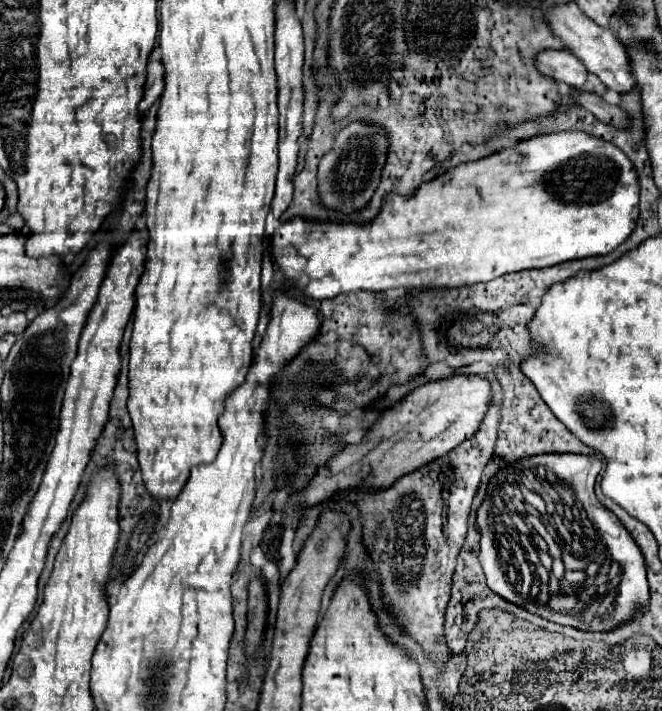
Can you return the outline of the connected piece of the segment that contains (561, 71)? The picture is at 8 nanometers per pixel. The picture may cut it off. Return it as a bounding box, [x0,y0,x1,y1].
[534,49,586,87]

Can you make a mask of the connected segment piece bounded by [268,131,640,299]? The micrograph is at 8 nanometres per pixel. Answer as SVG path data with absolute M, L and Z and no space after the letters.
M560 131L560 133L548 133L530 137L524 141L518 141L516 145L502 149L498 153L492 153L484 159L462 163L442 175L438 175L432 181L422 183L414 195L398 195L388 193L382 201L382 207L378 215L364 225L358 223L336 223L336 221L312 221L304 217L292 217L290 221L282 223L280 233L274 235L274 241L268 245L268 257L272 265L284 275L286 283L304 289L306 297L312 299L330 299L340 293L354 293L354 291L386 291L386 289L444 289L444 287L462 287L472 285L480 281L492 281L506 273L516 273L524 269L542 269L550 265L558 265L562 261L582 259L590 255L606 255L614 251L634 229L638 219L638 175L630 159L612 143L602 141L594 135L588 135L584 131Z

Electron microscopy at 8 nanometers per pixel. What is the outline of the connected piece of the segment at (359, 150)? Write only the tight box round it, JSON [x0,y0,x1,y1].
[318,121,388,213]

